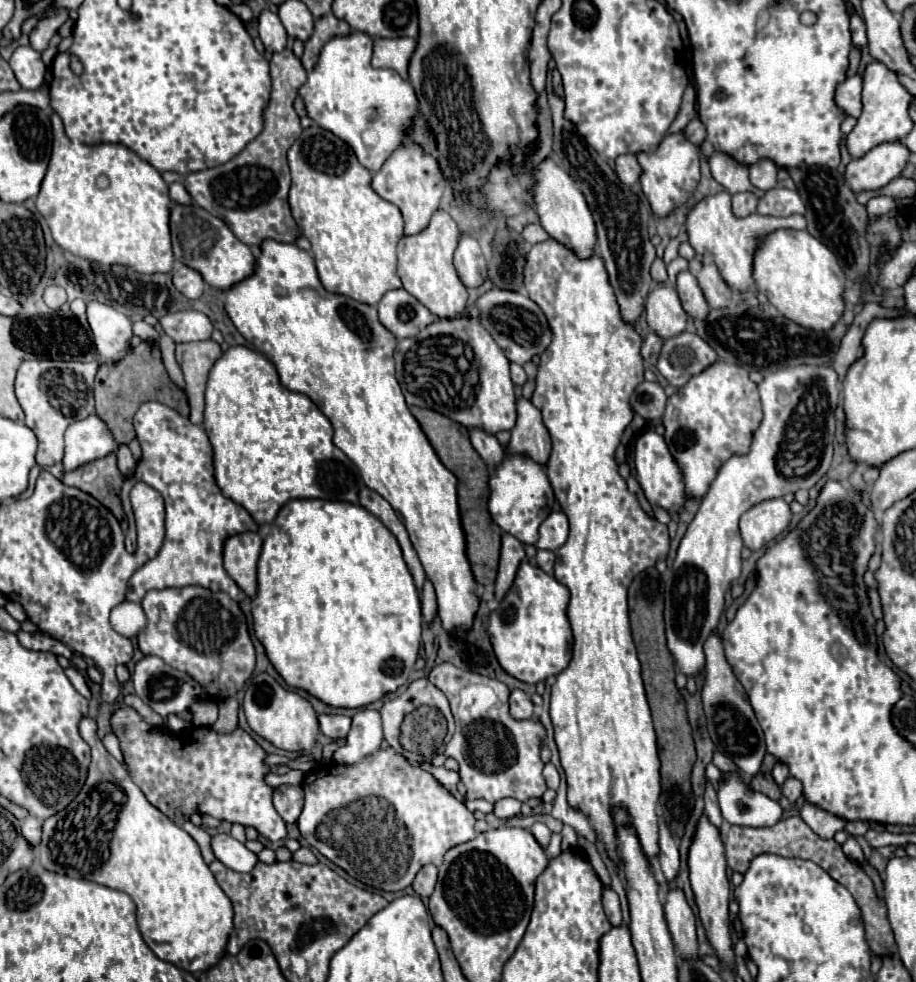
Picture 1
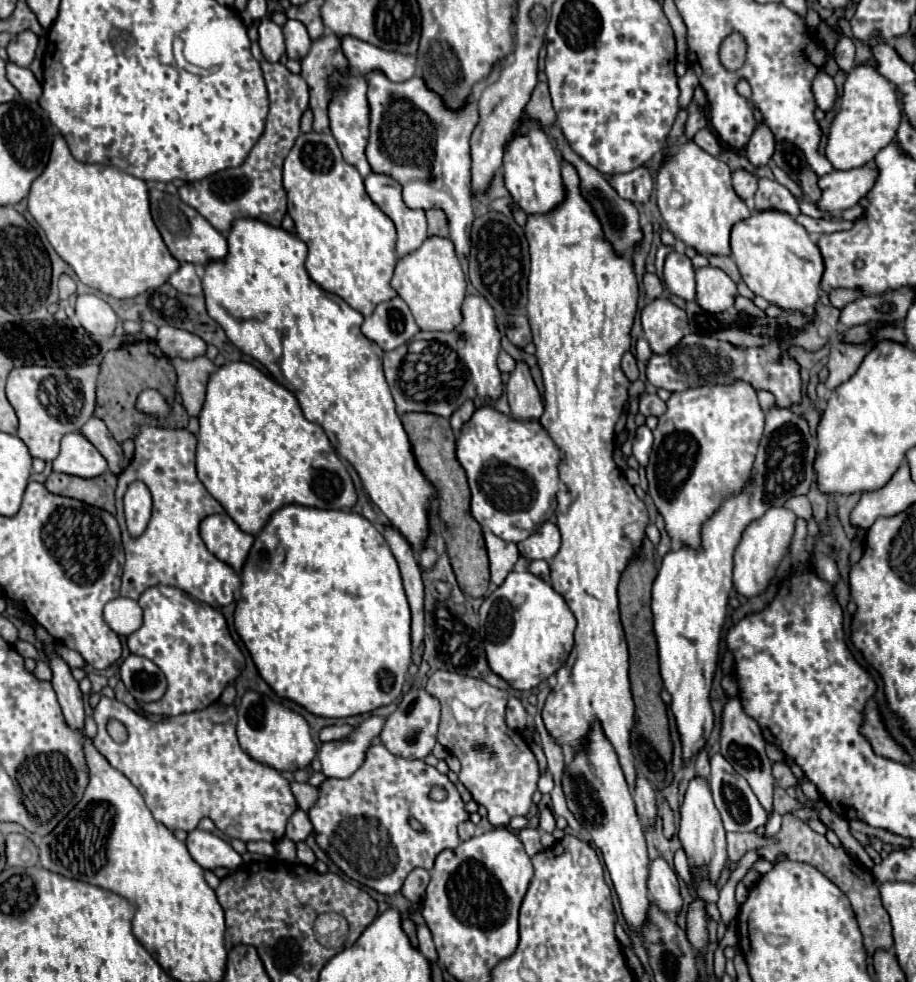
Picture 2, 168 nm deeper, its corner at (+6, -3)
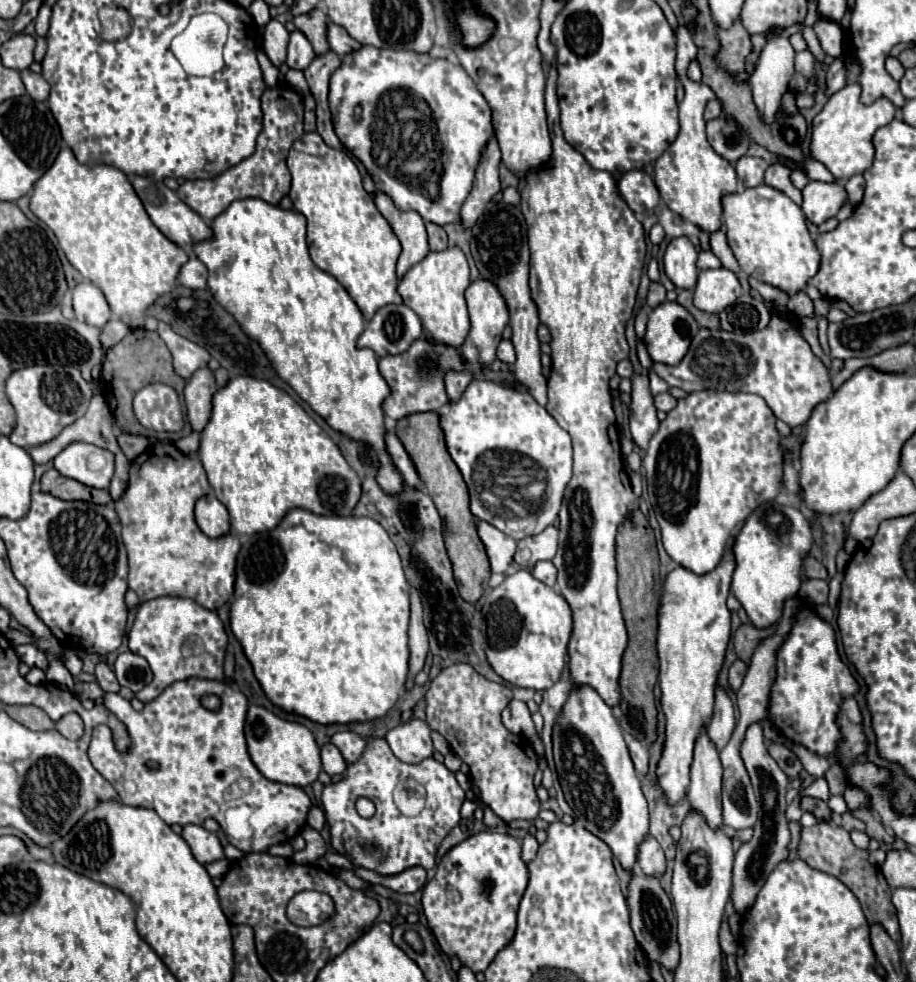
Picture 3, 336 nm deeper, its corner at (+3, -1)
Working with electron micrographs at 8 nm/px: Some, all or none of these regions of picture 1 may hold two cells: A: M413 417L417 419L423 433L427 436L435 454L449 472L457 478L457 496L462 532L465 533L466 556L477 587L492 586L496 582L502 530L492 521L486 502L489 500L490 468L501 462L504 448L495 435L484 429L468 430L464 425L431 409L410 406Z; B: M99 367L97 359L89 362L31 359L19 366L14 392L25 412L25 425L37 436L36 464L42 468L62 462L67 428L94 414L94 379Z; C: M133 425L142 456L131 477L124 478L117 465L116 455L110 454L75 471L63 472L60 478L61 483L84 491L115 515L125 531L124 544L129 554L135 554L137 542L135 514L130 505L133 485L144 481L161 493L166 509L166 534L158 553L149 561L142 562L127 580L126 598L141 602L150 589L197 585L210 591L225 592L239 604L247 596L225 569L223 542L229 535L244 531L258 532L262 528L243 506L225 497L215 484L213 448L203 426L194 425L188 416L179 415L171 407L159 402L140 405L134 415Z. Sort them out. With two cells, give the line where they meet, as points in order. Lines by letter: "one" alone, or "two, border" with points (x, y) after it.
A: two, border (469, 430), (470, 443), (489, 468)
B: one
C: two, border (124, 478), (119, 491), (119, 499), (126, 520), (125, 530)

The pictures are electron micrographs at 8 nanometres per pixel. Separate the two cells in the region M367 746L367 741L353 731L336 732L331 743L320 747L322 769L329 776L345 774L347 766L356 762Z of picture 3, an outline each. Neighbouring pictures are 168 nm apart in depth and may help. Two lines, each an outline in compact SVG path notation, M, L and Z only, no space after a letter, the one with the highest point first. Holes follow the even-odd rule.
M341 731L333 734L331 744L338 747L342 757L350 765L360 758L367 746L367 741L353 731Z
M331 743L320 747L320 760L323 771L331 777L345 774L347 766L349 766L342 757L342 753L338 750L338 747Z

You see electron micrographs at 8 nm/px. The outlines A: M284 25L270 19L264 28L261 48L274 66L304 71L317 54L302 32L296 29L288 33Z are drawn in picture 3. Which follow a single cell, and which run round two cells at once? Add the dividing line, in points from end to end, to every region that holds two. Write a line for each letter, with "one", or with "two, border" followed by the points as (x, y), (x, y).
A: two, border (290, 33), (286, 49), (284, 65)

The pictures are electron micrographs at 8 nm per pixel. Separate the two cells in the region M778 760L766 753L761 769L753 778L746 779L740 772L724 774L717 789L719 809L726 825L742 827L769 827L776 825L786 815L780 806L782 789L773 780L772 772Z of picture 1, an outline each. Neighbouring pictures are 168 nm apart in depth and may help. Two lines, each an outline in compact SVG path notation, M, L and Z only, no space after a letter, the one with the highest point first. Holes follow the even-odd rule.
M766 753L759 773L754 775L753 778L748 779L748 784L752 789L756 789L756 791L779 802L779 799L782 797L782 789L780 789L780 785L777 785L776 781L773 780L772 776L773 769L777 762L778 760L775 756Z
M740 772L724 774L717 789L719 809L726 825L769 827L786 815L778 801L752 789Z

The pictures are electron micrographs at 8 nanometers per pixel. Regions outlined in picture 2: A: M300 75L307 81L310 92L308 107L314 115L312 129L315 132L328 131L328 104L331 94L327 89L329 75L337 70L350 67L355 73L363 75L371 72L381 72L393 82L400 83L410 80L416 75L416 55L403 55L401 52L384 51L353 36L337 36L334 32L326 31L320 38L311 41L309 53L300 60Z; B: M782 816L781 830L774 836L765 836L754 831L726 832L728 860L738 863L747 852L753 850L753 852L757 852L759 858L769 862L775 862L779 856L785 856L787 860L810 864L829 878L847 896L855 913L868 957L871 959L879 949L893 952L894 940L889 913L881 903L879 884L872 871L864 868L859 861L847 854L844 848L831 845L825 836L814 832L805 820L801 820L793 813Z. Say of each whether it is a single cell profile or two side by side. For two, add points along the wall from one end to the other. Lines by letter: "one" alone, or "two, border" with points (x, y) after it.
A: two, border (342, 37), (340, 40), (341, 49), (348, 66)
B: one

